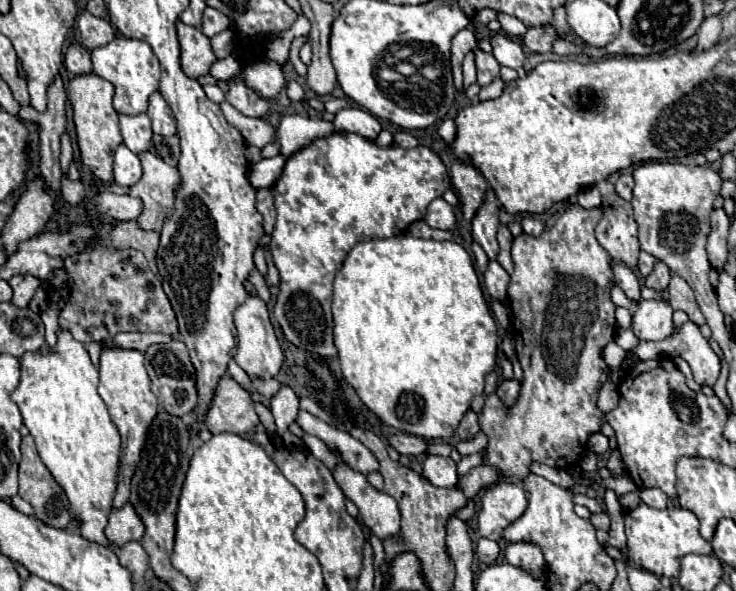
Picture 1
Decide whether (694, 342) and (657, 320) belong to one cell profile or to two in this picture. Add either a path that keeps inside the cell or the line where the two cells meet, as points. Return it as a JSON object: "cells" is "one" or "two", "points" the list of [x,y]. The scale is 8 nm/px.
{"cells":"two","points":[[640,341],[664,340],[665,338],[671,336],[672,331],[674,331],[675,327]]}

